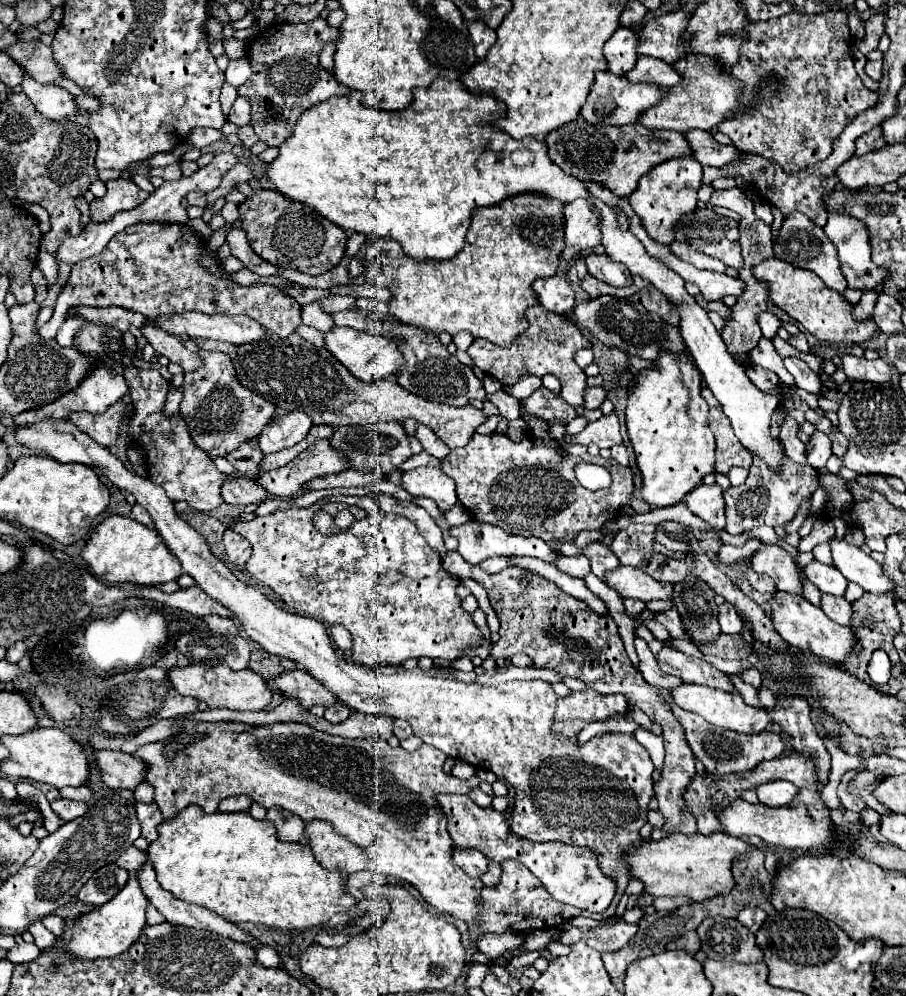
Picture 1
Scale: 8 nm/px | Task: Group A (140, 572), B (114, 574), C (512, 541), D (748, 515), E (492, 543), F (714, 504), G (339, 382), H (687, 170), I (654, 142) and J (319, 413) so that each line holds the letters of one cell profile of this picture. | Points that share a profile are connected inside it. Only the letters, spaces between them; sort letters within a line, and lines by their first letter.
A B
C E
D
F
G J
H
I

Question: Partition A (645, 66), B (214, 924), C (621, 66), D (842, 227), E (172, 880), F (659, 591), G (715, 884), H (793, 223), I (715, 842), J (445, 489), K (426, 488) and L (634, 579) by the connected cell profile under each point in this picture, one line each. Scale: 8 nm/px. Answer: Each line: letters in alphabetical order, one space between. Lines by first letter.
A
B
C
D
E
F L
G I
H
J K

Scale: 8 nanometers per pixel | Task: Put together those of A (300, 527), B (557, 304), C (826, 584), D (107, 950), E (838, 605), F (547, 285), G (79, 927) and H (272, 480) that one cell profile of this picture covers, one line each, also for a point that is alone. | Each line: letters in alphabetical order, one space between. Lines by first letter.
A
B F
C
D G
E
H

